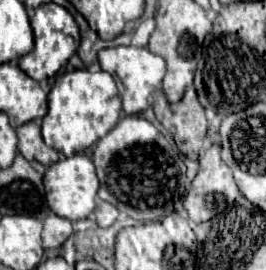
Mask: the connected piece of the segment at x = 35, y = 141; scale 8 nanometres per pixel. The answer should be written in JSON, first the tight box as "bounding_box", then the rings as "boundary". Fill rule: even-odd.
{"bounding_box":[17,122,59,166],"boundary":[[[27,122],[17,128],[19,136],[19,152],[29,160],[29,162],[39,162],[43,166],[49,166],[59,160],[59,152],[49,148],[43,138],[41,138],[41,126],[39,122]]]}

